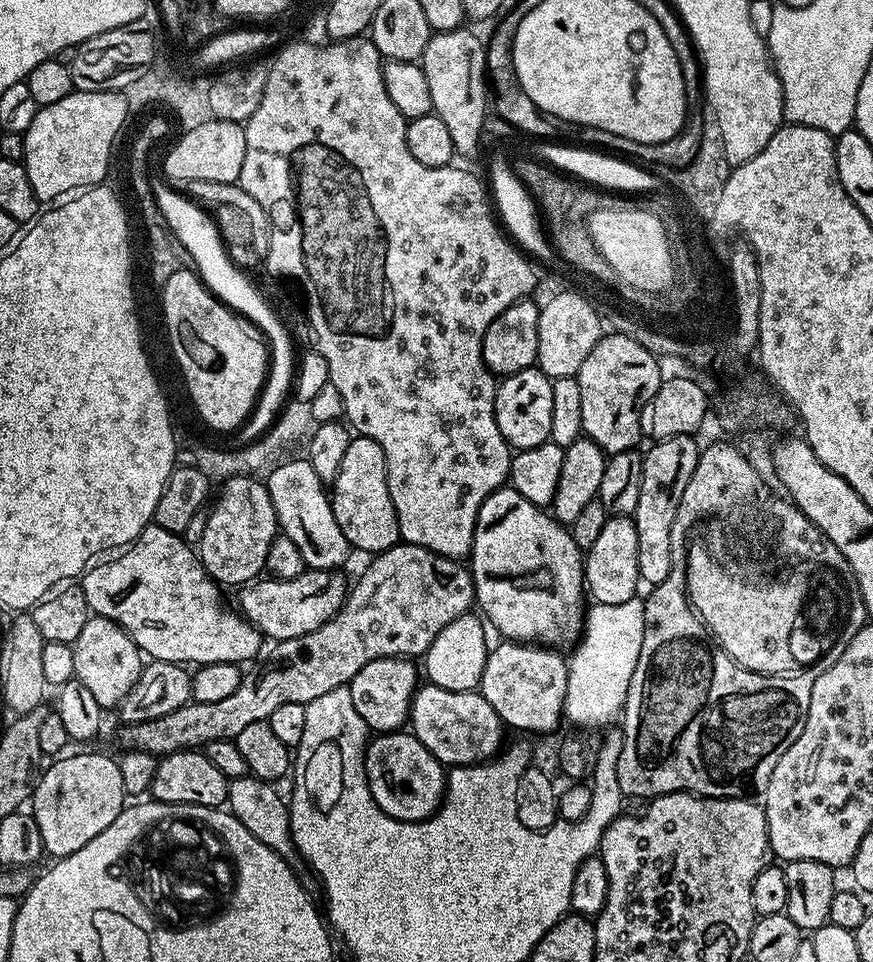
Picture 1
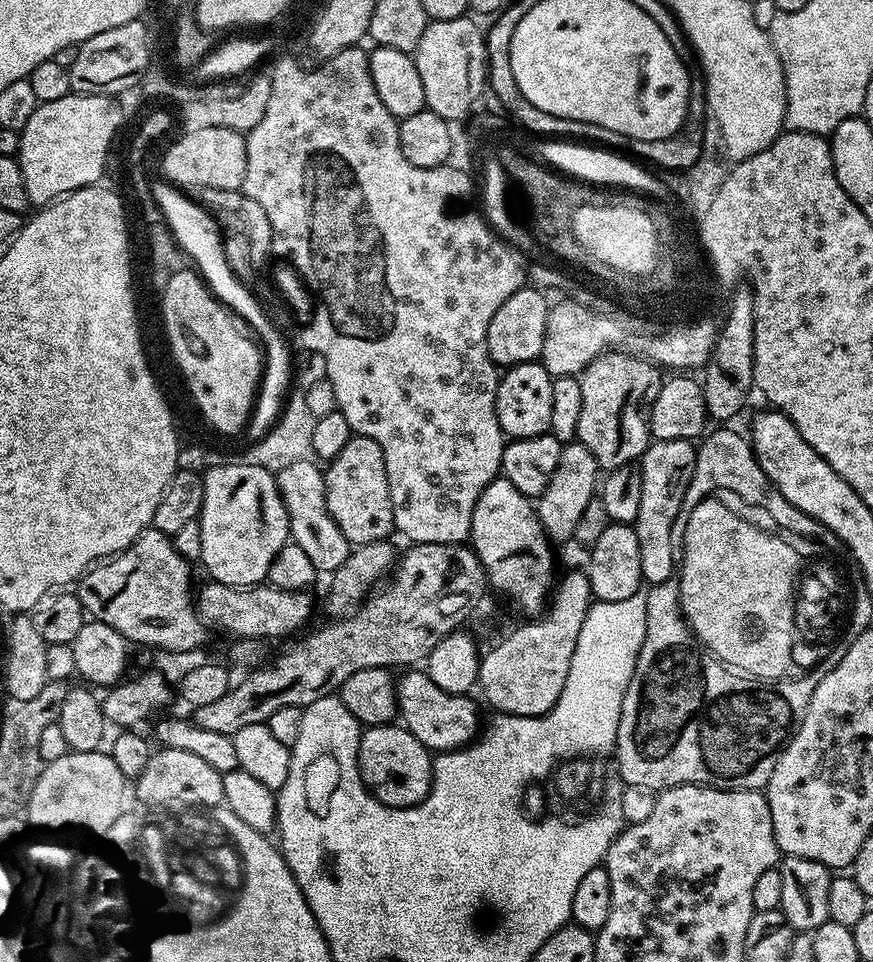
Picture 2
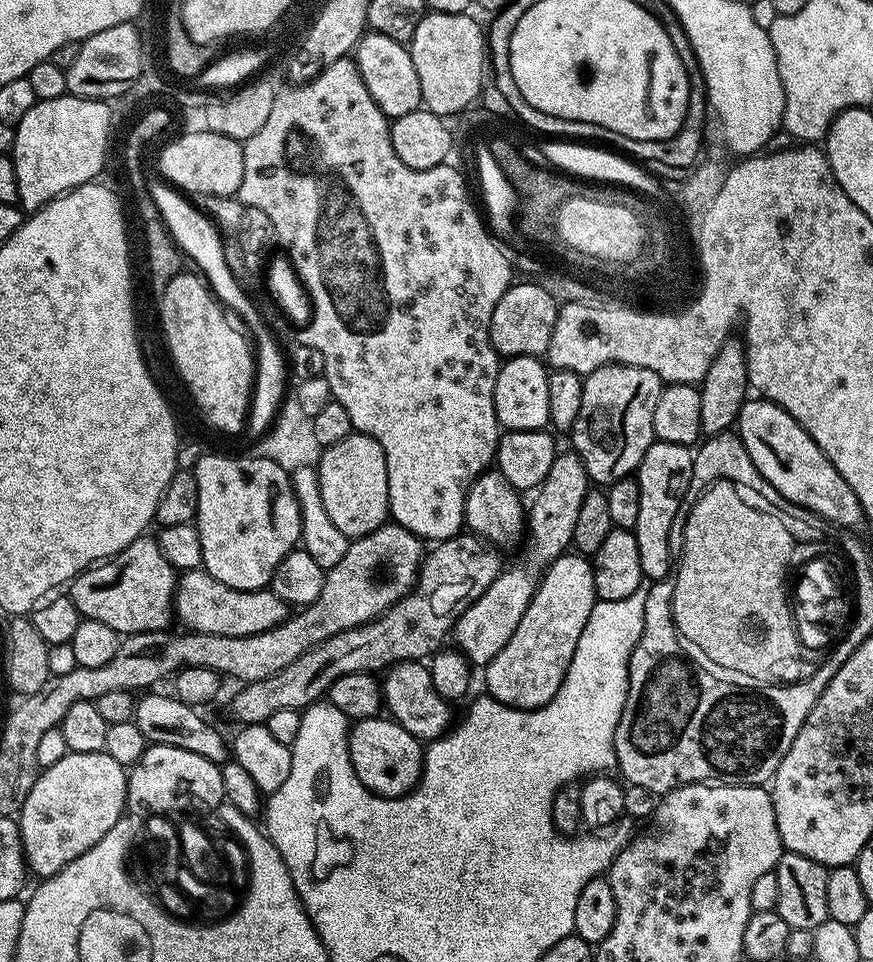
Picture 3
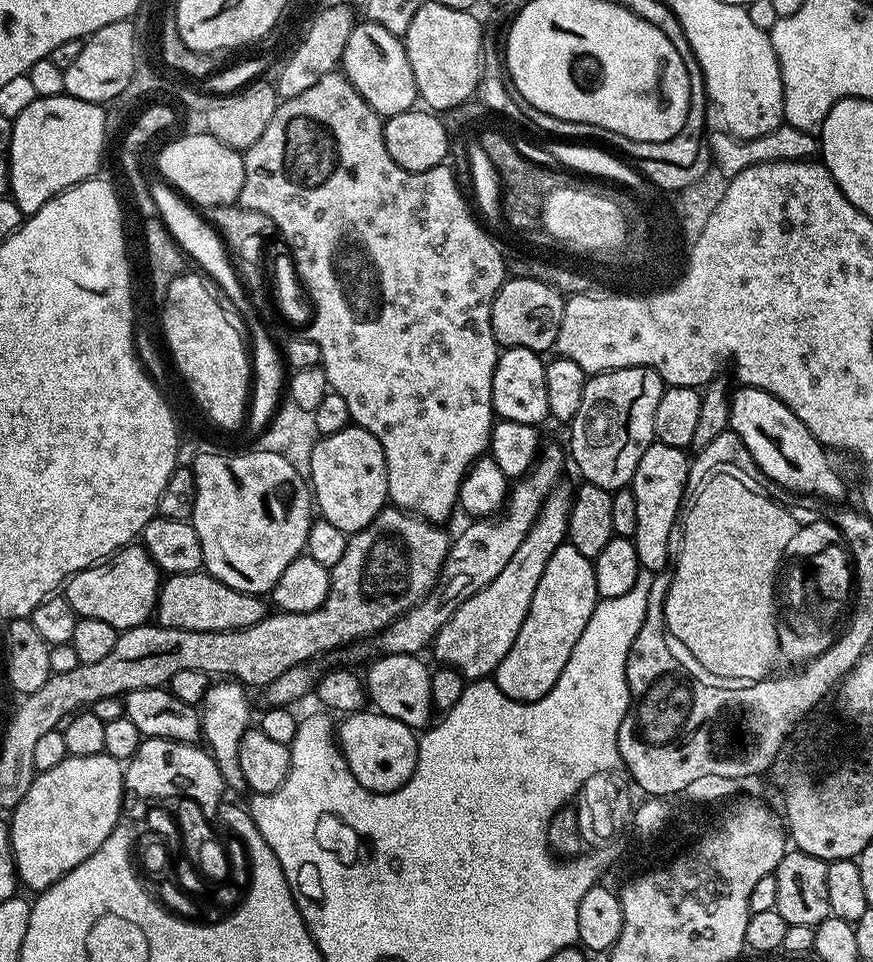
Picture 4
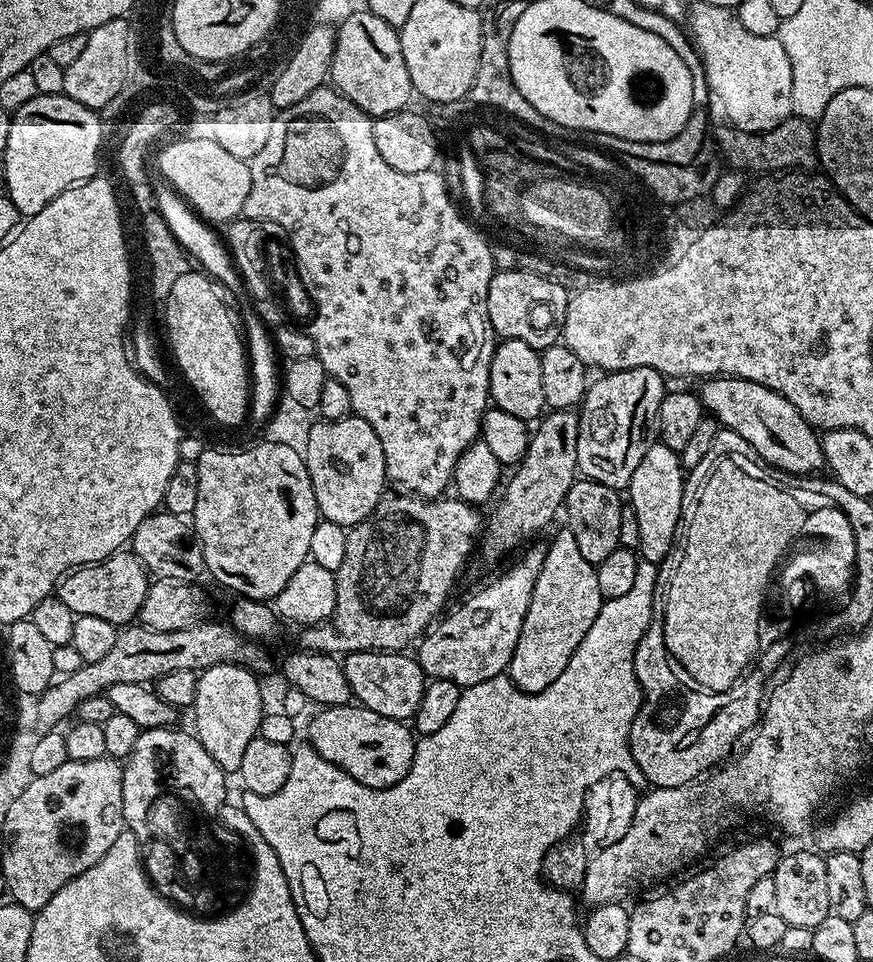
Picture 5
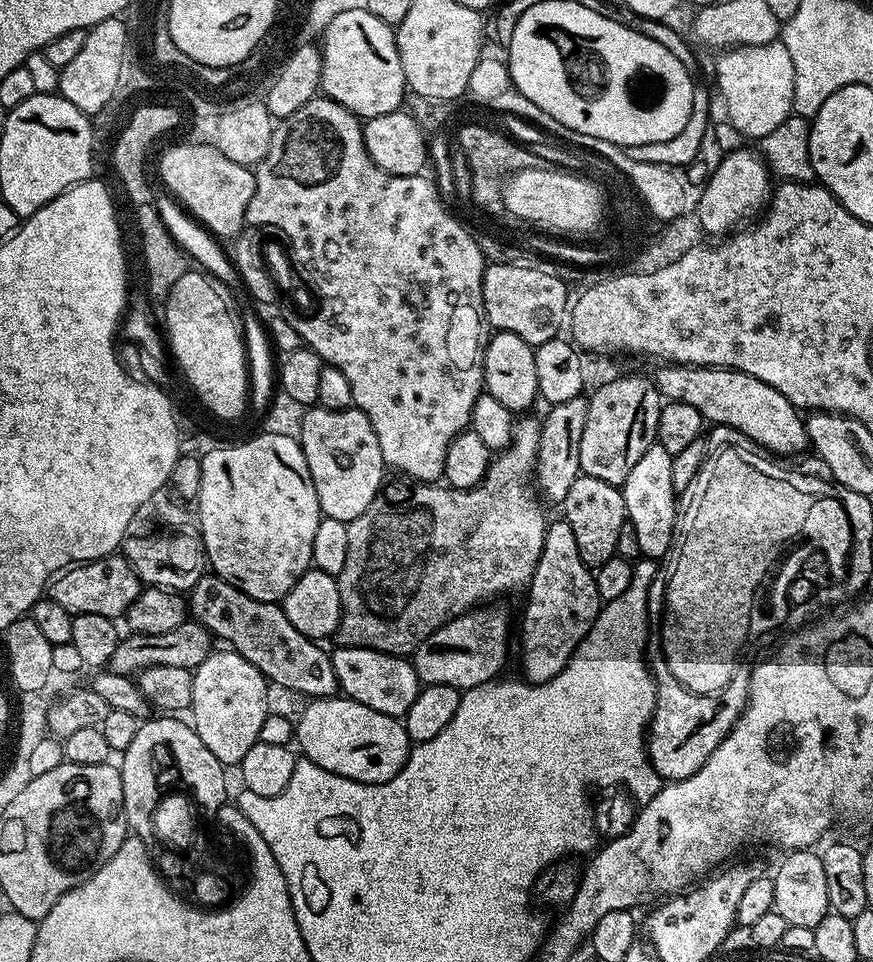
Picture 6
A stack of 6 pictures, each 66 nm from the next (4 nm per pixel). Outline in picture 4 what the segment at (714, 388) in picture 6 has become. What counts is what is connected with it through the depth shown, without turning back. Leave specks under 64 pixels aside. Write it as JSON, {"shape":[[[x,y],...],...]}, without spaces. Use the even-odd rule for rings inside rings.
{"shape":[[[740,386],[731,393],[729,406],[730,432],[745,444],[753,462],[781,489],[813,492],[824,500],[840,500],[844,496],[844,480],[836,473],[824,445],[820,444],[798,422],[798,418],[778,398],[766,390]]]}

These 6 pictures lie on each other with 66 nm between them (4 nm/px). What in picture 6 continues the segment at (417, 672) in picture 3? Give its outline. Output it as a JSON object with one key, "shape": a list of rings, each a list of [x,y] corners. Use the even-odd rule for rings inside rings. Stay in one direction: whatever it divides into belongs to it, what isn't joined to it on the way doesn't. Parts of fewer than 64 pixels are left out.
{"shape":[[[336,646],[336,649],[331,649],[330,655],[340,692],[349,700],[370,706],[370,710],[378,710],[387,716],[403,717],[422,687],[411,659],[391,656],[389,652],[379,652],[373,648],[347,646]]]}

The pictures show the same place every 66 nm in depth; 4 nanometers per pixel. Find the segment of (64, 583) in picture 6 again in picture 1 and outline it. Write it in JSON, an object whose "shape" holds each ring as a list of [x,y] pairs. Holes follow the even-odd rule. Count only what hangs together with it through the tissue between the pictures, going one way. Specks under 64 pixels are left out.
{"shape":[[[153,522],[146,525],[138,538],[123,551],[108,559],[93,563],[79,581],[80,589],[86,594],[88,611],[112,620],[119,628],[126,630],[126,634],[145,657],[192,666],[210,662],[243,665],[244,660],[257,659],[255,656],[259,654],[262,643],[260,632],[239,611],[232,609],[231,612],[224,605],[221,585],[206,571],[197,549],[188,544],[183,535],[162,530],[162,526]]]}

